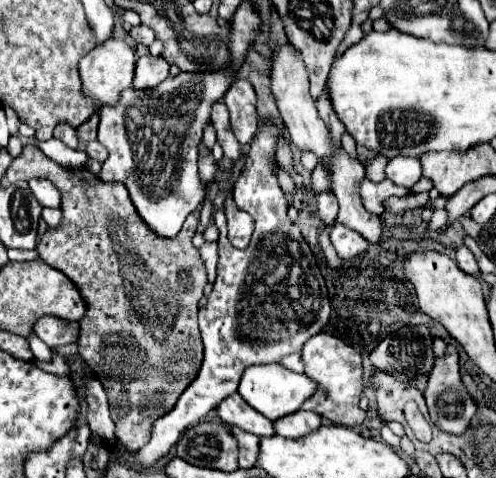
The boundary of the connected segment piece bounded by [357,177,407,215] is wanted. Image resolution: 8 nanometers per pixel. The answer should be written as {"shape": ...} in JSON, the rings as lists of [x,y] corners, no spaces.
{"shape":[[[363,177],[357,183],[357,189],[359,189],[359,197],[361,197],[365,209],[371,211],[371,213],[377,213],[377,215],[383,213],[383,201],[387,197],[391,197],[391,195],[397,195],[397,197],[407,195],[405,187],[397,187],[389,179],[375,183],[375,181],[369,181],[369,177]]]}

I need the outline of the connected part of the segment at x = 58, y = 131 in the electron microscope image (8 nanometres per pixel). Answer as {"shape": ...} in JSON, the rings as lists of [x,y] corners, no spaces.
{"shape":[[[59,123],[57,127],[55,127],[55,133],[53,133],[53,137],[55,139],[61,139],[65,145],[69,145],[69,147],[77,147],[77,133],[75,133],[75,129],[71,127],[71,125],[67,125],[67,123]]]}

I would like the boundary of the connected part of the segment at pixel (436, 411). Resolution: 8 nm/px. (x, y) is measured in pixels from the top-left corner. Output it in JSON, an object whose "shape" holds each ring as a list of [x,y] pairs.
{"shape":[[[453,345],[447,347],[447,355],[443,359],[437,359],[431,375],[429,375],[429,383],[427,383],[427,389],[425,389],[425,401],[427,401],[427,409],[429,409],[429,415],[431,415],[431,421],[435,427],[439,427],[441,431],[445,433],[451,433],[451,435],[459,435],[459,433],[465,433],[465,429],[469,427],[475,411],[477,411],[477,405],[473,403],[473,399],[469,397],[467,389],[463,387],[461,383],[461,377],[459,377],[459,357],[457,357],[457,349]]]}

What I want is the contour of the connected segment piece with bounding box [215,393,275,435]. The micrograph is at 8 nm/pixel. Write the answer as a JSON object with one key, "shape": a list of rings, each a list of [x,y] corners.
{"shape":[[[233,393],[231,397],[225,397],[221,405],[217,405],[217,417],[221,421],[233,423],[253,435],[275,435],[273,425],[267,417],[261,417],[253,407],[245,405],[245,401],[239,397],[239,393]]]}

